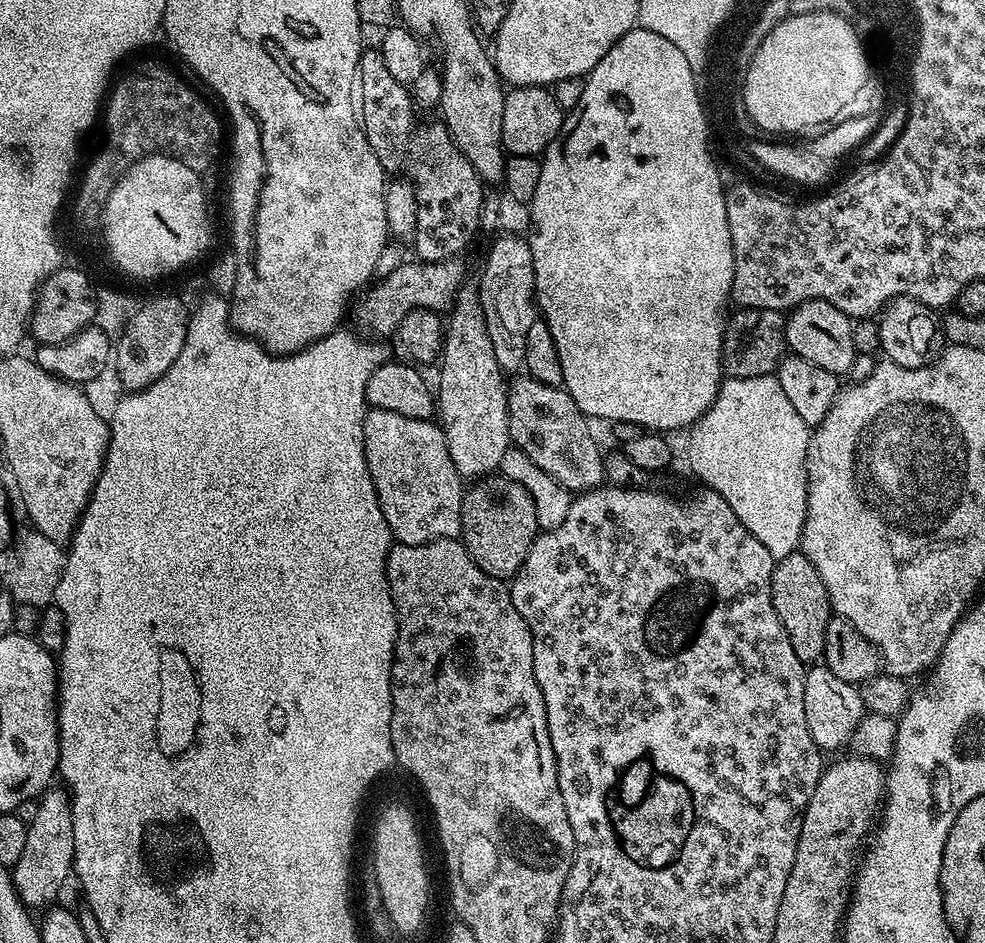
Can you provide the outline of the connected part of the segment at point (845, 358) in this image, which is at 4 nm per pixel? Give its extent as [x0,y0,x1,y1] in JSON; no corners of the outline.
[784,300,857,374]

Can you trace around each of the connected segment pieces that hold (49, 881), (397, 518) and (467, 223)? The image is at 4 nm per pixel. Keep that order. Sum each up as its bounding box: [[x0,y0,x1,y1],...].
[[10,786,74,909],[364,408,465,544],[414,122,486,264]]

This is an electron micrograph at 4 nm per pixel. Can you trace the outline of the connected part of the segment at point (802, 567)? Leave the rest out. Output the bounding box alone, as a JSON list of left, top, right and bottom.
[772,550,834,666]

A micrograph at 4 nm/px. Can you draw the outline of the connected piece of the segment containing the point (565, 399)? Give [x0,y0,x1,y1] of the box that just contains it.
[508,374,606,494]

